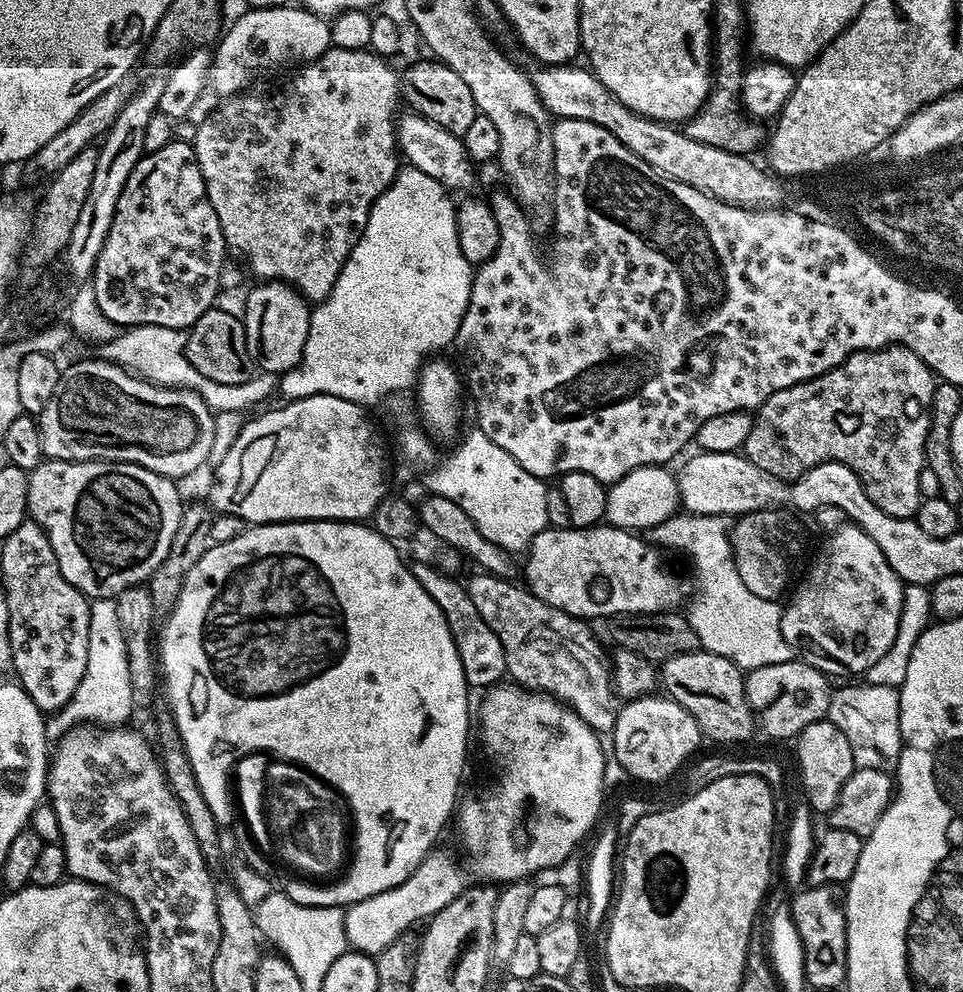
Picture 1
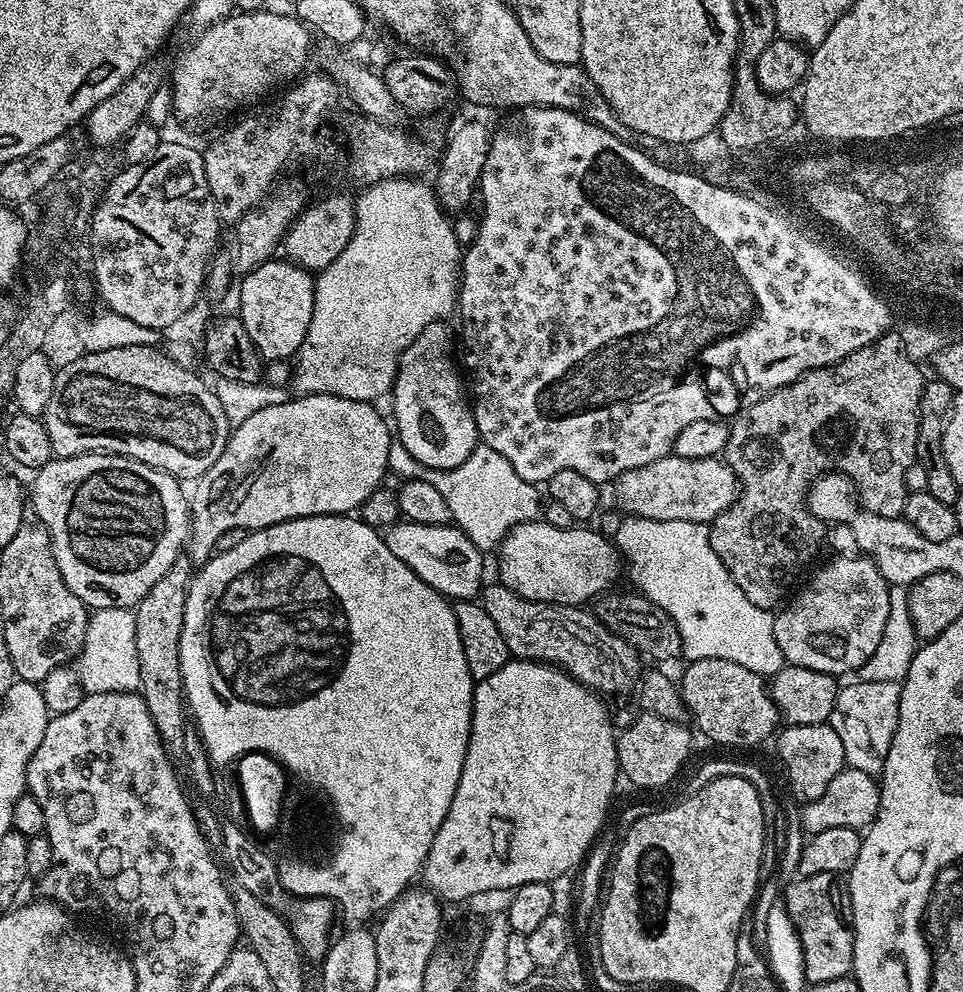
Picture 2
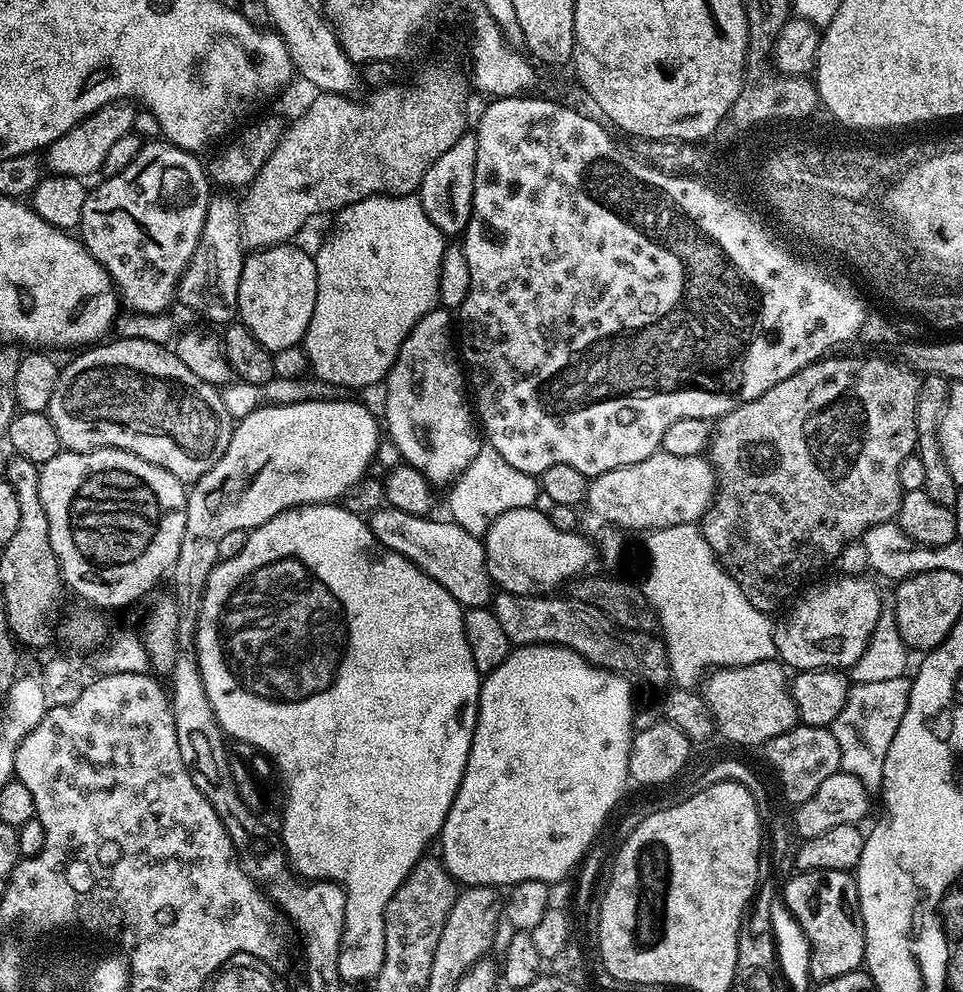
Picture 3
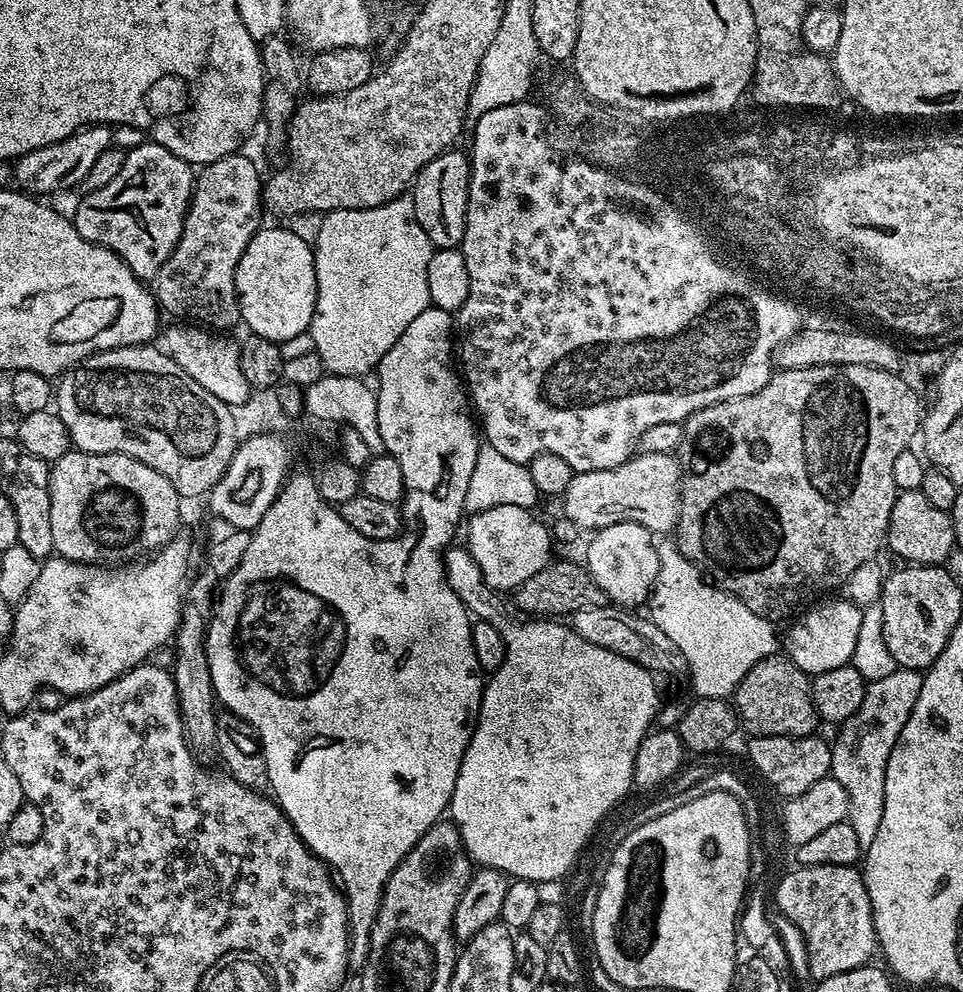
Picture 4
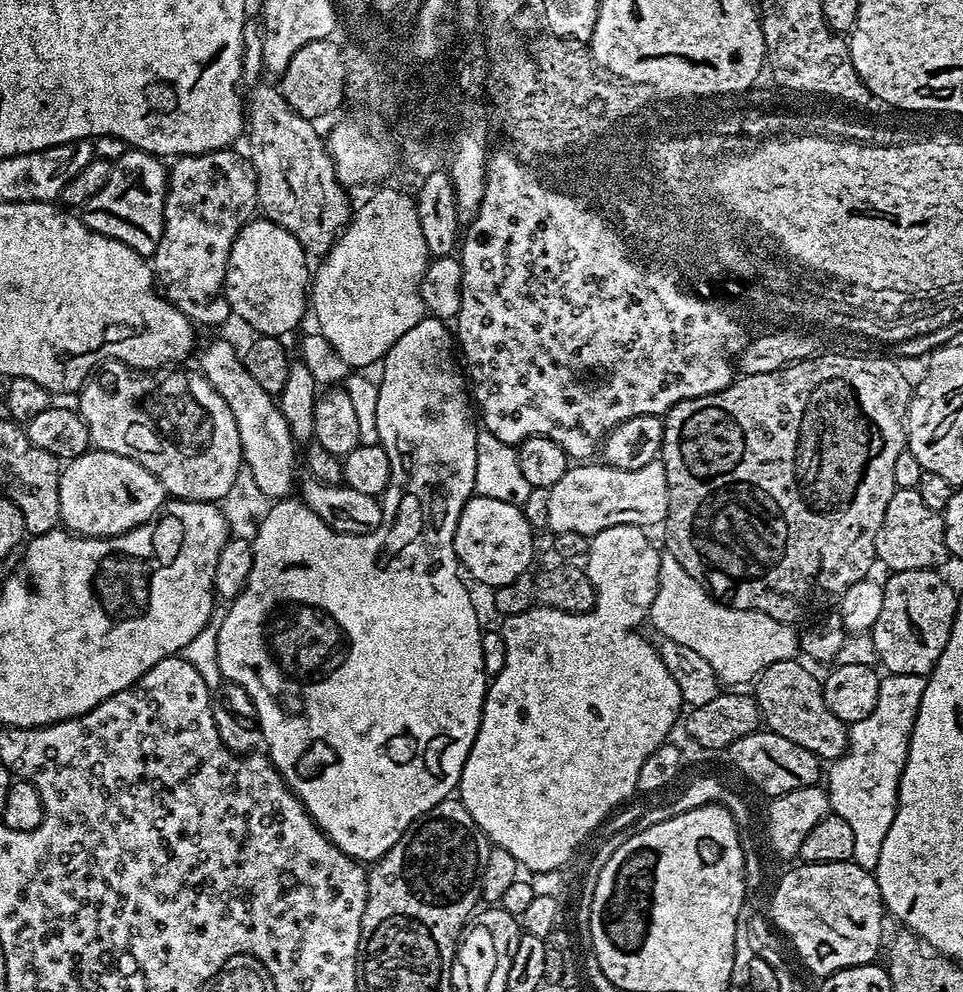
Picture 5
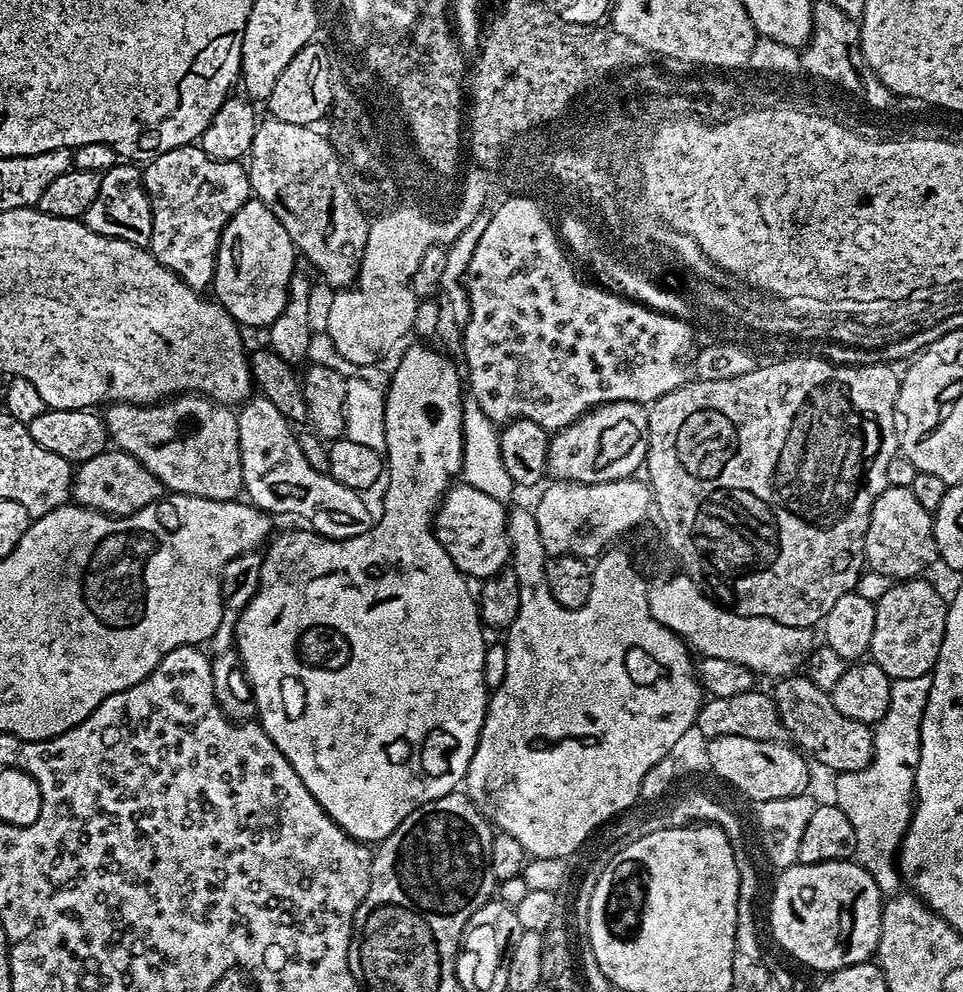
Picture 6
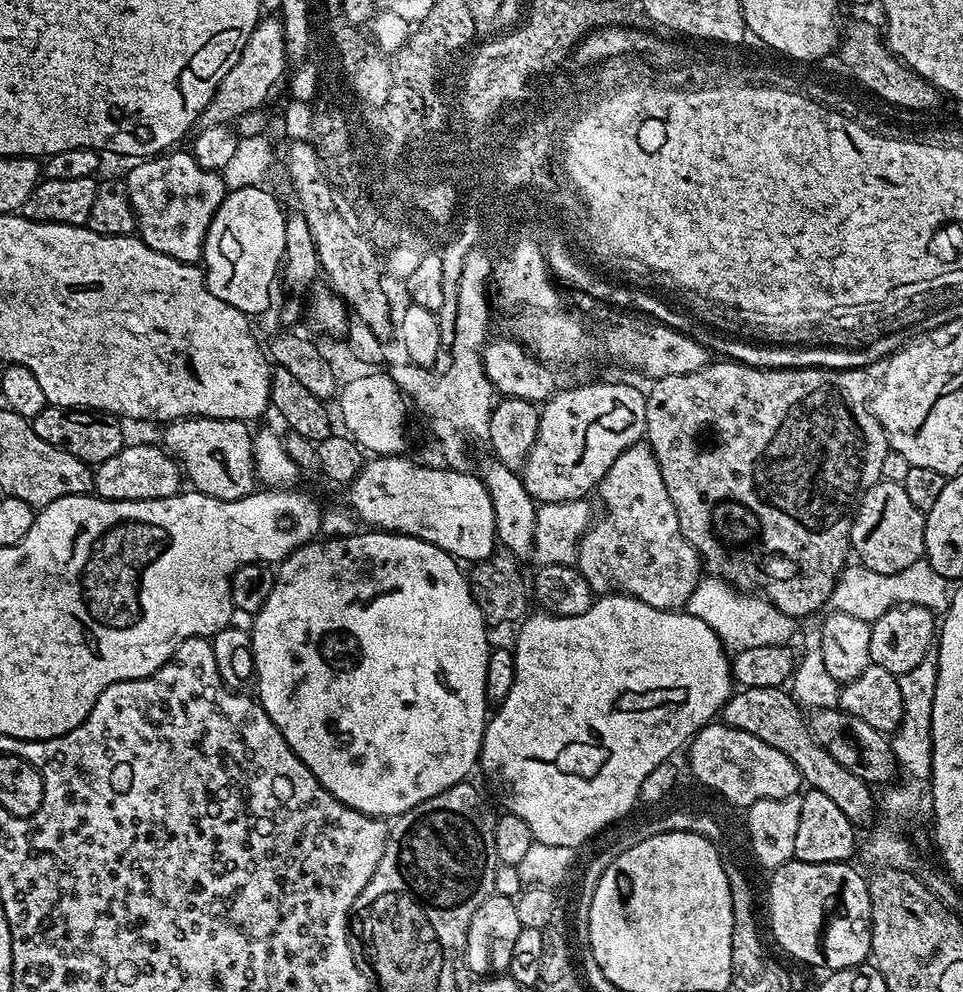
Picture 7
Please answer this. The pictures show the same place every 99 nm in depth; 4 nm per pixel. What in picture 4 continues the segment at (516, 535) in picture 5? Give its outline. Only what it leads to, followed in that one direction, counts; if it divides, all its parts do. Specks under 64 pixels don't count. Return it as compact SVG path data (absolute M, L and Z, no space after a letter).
M494 506L469 519L472 521L468 524L467 550L474 562L478 562L482 578L501 594L520 588L522 582L534 578L534 574L548 567L553 559L554 545L549 525L532 515L536 514L522 506Z

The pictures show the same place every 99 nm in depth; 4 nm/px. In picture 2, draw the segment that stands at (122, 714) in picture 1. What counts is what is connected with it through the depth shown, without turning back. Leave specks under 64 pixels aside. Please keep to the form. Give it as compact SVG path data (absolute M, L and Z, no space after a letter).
M122 607L99 608L89 615L86 638L76 662L76 671L85 693L132 690L139 685L135 618L133 609Z

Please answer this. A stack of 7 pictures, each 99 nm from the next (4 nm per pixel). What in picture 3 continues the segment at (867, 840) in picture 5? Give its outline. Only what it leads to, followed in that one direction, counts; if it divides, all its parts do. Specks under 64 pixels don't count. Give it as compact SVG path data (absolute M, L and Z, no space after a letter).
M907 675L884 682L853 683L848 689L842 714L838 714L836 721L830 725L840 751L840 771L854 774L869 794L881 791L886 750L890 750L890 742L894 742L894 734L898 734L902 714L906 714L906 706L910 702L911 689L912 682Z

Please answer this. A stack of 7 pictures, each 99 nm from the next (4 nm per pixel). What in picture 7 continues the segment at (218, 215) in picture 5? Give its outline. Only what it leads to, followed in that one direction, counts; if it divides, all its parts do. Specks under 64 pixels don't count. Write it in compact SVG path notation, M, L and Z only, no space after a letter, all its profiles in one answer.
M168 150L159 156L141 159L126 175L126 183L128 186L128 193L130 194L130 202L132 209L136 215L136 232L139 239L144 241L146 246L150 246L150 250L158 250L158 254L166 254L170 258L178 258L178 262L186 262L187 264L199 265L204 255L204 243L206 242L206 230L210 230L210 222L214 218L214 214L218 210L218 206L222 206L226 195L226 187L220 172L211 172L203 169L202 166L195 161L191 151L184 150L184 152L176 152L180 150Z

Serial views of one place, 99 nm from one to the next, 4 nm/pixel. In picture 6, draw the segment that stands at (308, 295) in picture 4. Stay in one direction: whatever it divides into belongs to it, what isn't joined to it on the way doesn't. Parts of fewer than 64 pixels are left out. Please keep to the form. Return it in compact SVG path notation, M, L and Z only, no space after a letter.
M249 198L222 230L211 291L216 291L215 299L236 319L237 324L245 329L267 329L286 306L297 259L297 248L282 223L260 199Z

